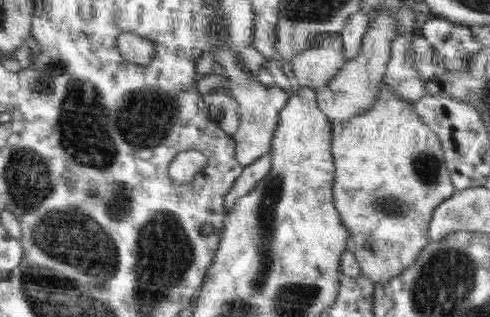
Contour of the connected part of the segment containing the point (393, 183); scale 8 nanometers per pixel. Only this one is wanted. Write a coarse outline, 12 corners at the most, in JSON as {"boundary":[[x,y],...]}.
{"boundary":[[383,80],[333,137],[334,207],[385,285],[453,186],[440,138]]}

